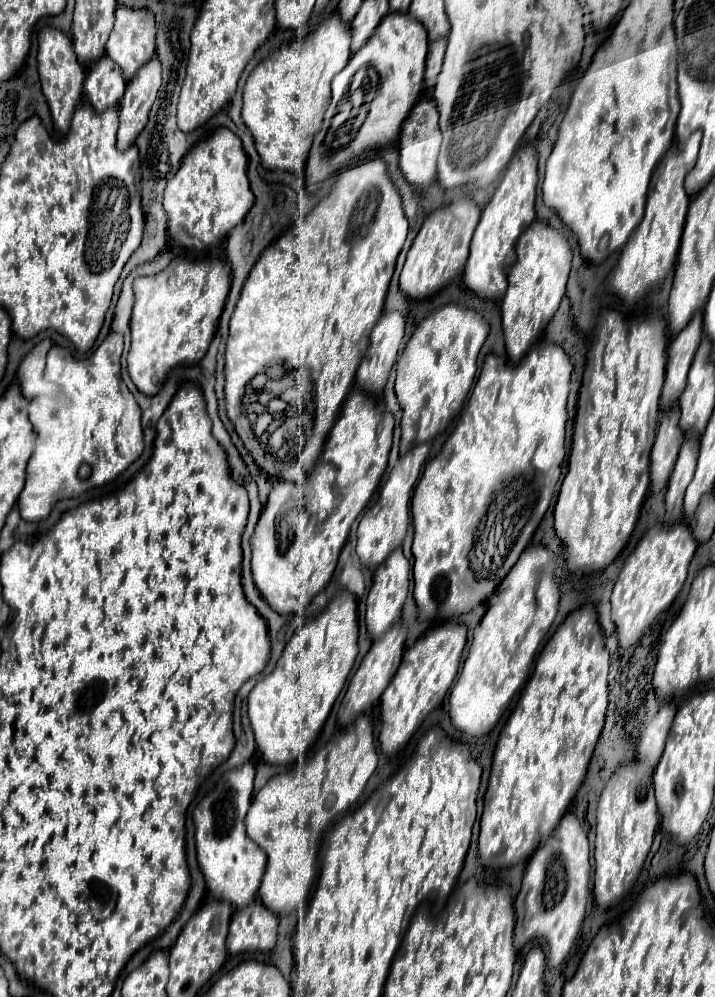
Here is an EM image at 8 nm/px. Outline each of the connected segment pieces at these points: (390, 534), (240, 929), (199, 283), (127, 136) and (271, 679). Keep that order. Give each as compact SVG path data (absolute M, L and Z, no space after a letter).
M421 444L421 446L413 448L413 450L409 450L407 454L399 456L397 464L389 472L389 478L385 480L385 484L379 490L377 502L363 514L363 518L359 522L359 528L357 528L357 536L359 536L357 556L365 566L377 568L389 556L391 550L401 546L401 542L403 542L403 538L407 534L409 522L411 522L411 514L409 514L411 494L413 494L415 482L419 480L421 470L423 470L423 466L427 462L427 456L429 456L429 444Z
M255 898L251 904L235 910L227 948L231 954L247 952L247 950L271 950L277 938L277 916L259 900Z
M177 256L161 272L135 278L127 372L141 394L155 396L173 366L197 364L205 356L223 312L229 288L231 266L219 256L195 260Z
M151 58L147 66L141 66L133 76L133 82L127 82L127 90L119 102L119 130L117 130L117 146L123 150L131 146L137 134L145 128L149 110L157 98L161 88L161 62L159 58Z
M339 590L327 608L285 646L275 670L249 694L249 720L255 742L269 764L299 760L321 732L357 656L357 604L355 596Z

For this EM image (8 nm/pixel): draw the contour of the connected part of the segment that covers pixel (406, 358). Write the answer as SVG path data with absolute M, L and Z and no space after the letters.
M449 302L431 312L409 338L399 362L395 394L403 410L401 452L435 438L449 424L449 418L461 410L477 372L477 354L489 334L483 314Z

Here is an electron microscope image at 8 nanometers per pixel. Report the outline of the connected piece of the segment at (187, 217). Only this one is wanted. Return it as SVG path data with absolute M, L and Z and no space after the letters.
M217 128L207 140L185 154L181 168L167 182L163 196L169 214L169 236L187 250L209 250L215 246L253 206L253 192L247 180L247 156L241 140L229 128Z

